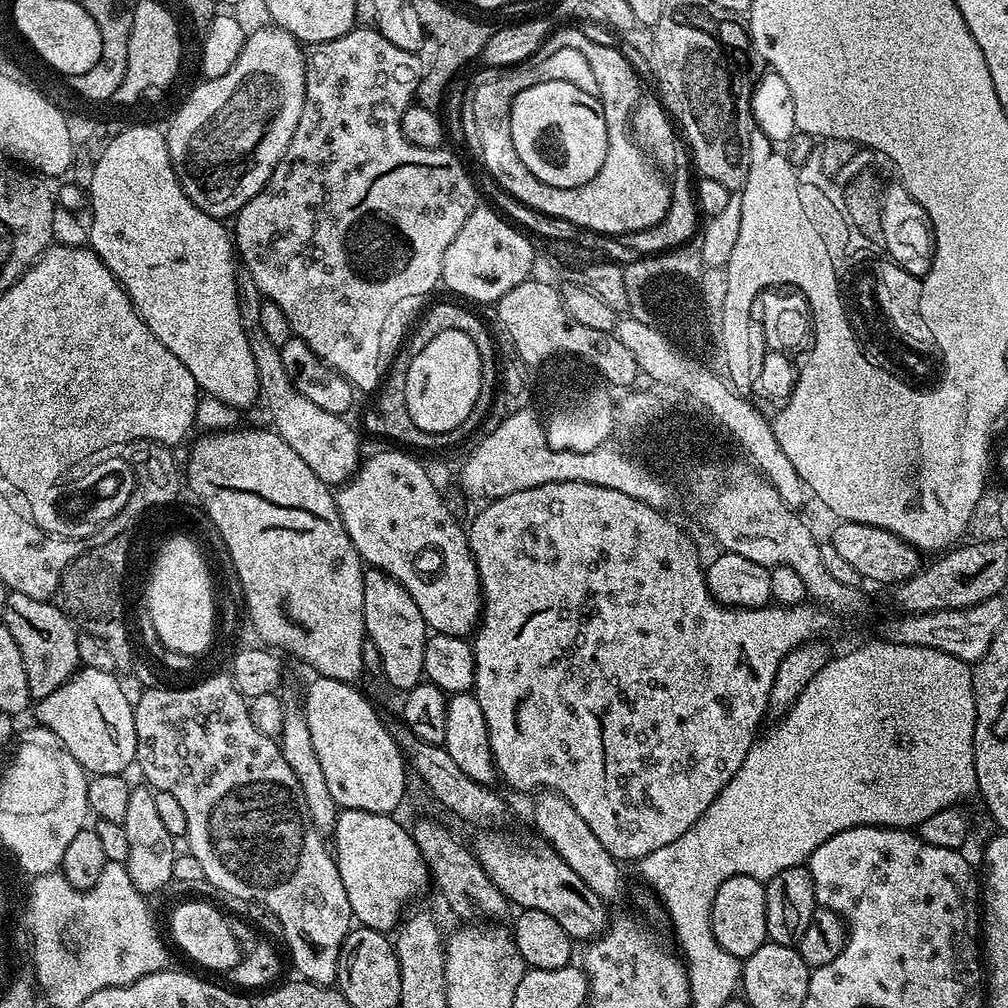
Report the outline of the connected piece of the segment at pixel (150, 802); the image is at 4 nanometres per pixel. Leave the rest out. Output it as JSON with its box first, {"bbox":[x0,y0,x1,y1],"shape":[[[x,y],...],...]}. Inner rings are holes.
{"bbox":[123,787,178,894],"shape":[[[133,787],[123,826],[128,843],[126,867],[130,882],[142,894],[149,894],[148,892],[158,891],[163,884],[173,883],[172,867],[174,858],[178,855],[178,844],[158,818],[157,804],[154,803],[155,791],[151,787],[143,787]]]}

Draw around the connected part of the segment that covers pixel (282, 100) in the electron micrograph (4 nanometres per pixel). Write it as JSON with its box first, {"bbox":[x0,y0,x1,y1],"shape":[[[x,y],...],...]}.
{"bbox":[166,27,306,218],"shape":[[[267,27],[258,29],[253,36],[251,33],[245,39],[242,54],[238,54],[238,62],[234,62],[234,66],[230,66],[230,70],[226,70],[226,74],[222,74],[213,80],[201,79],[201,84],[197,88],[193,87],[191,89],[189,98],[177,108],[176,116],[170,121],[166,131],[168,153],[172,159],[176,176],[184,188],[184,193],[188,195],[190,202],[194,202],[194,206],[198,206],[206,214],[217,218],[235,217],[236,213],[242,210],[242,206],[246,206],[246,202],[250,202],[250,198],[254,198],[254,194],[258,194],[264,189],[270,174],[274,174],[274,166],[278,166],[282,154],[286,154],[286,150],[290,146],[290,138],[294,138],[294,126],[298,126],[298,118],[302,118],[306,56],[303,51],[300,53],[300,48],[302,49],[301,41],[297,40],[295,36],[291,36],[285,28]]]}

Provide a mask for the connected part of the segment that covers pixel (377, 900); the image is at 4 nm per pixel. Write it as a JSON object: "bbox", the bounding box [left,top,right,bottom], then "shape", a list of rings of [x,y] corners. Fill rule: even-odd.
{"bbox":[334,808,430,934],"shape":[[[346,808],[341,811],[340,817],[336,820],[334,833],[336,839],[334,855],[338,874],[342,874],[342,886],[346,886],[346,898],[350,898],[350,910],[355,923],[385,934],[391,933],[401,923],[400,914],[406,902],[430,884],[428,867],[414,842],[411,831],[392,819],[396,818],[379,812],[363,812]]]}

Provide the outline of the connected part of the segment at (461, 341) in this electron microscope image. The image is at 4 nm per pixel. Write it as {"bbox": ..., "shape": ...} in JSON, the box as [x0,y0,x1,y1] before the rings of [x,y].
{"bbox":[405,330,482,432],"shape":[[[444,330],[442,334],[431,339],[422,352],[410,362],[409,372],[405,374],[406,410],[414,425],[427,432],[456,432],[460,427],[465,427],[481,391],[482,358],[478,354],[478,346],[470,342],[470,334],[462,330]]]}

